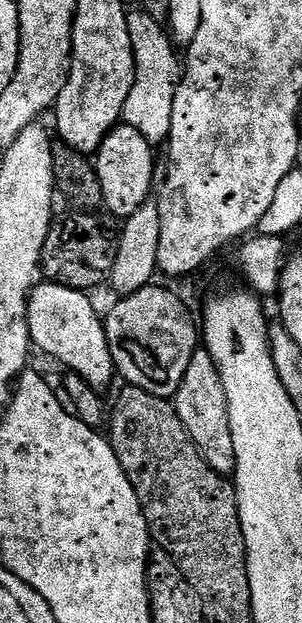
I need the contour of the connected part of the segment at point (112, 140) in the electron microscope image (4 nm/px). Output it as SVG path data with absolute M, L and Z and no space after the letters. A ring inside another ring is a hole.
M124 124L114 126L101 141L101 146L95 153L95 167L99 184L102 185L104 209L114 219L128 220L150 201L149 189L153 186L153 150L154 147L138 130Z

